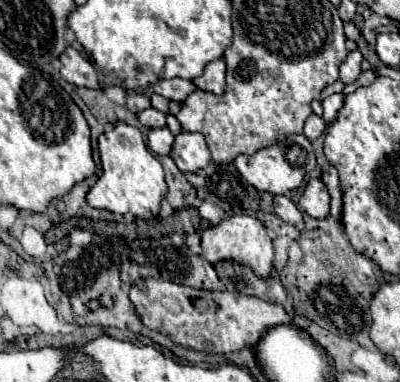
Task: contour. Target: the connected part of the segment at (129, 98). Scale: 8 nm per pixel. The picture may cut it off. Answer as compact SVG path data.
M128 92L128 94L126 94L126 106L128 106L130 112L138 114L138 112L142 112L144 108L150 106L150 98L148 98L146 94L134 94L134 92Z

